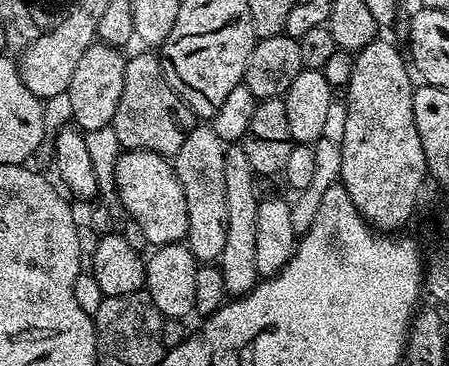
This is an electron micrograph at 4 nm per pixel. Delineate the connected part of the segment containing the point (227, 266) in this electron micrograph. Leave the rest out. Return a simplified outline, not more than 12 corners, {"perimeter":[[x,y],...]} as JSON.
{"perimeter":[[233,142],[225,150],[227,242],[219,267],[230,297],[259,282],[258,177]]}

